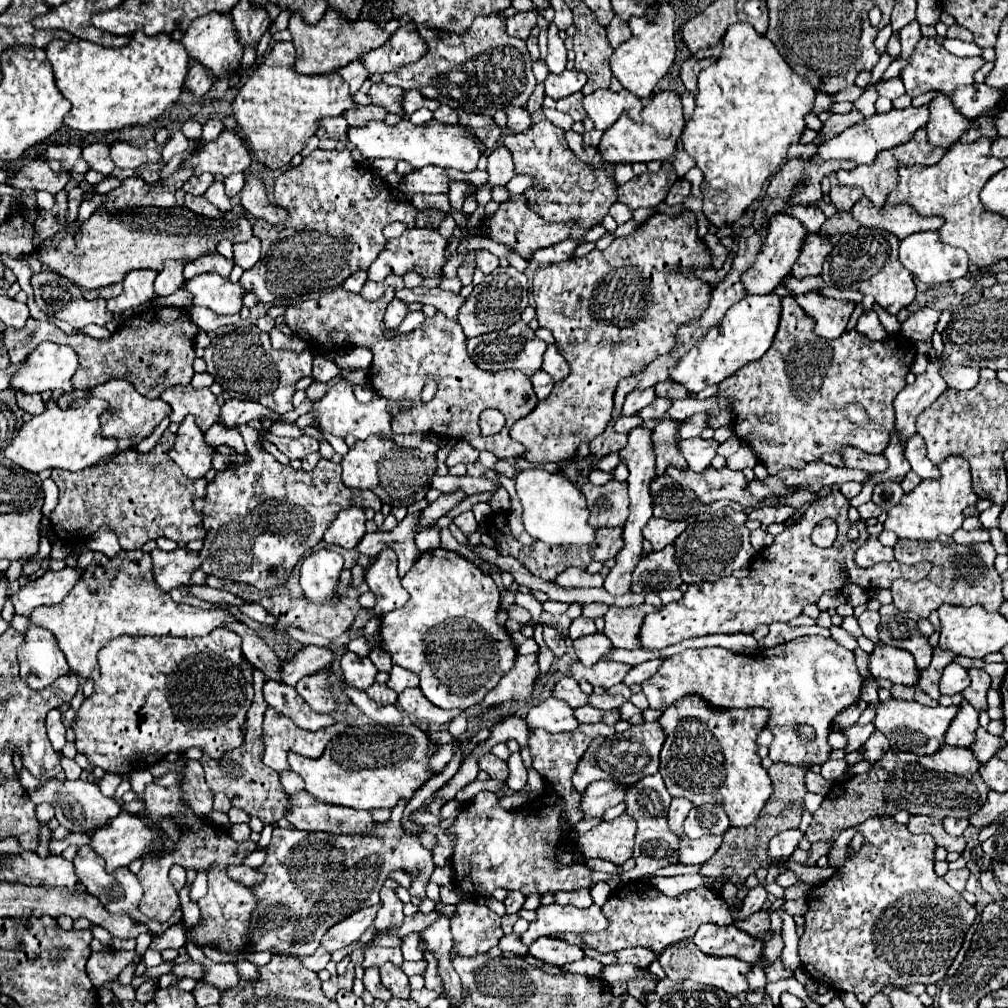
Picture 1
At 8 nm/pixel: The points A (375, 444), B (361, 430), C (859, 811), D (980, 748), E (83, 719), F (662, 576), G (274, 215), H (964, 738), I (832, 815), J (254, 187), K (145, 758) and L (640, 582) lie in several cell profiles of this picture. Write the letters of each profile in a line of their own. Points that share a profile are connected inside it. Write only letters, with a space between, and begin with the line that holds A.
A
B
C I
D
E K
F L
G J
H

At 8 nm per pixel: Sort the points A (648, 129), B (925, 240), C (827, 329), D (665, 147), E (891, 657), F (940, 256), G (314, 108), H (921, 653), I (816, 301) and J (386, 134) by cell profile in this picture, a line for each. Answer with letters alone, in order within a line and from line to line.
A D
B F
C I
E
G
H
J

